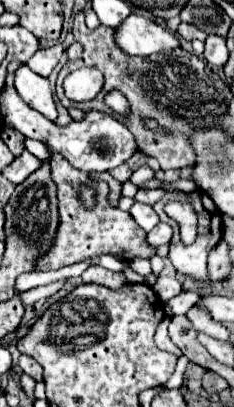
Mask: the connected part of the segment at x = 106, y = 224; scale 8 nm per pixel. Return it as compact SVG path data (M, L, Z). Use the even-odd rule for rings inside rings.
M52 151L50 167L52 167L52 179L58 185L60 227L58 227L58 235L56 235L54 247L38 261L38 267L42 271L60 269L64 265L86 261L86 259L92 259L92 257L98 257L98 255L104 255L104 253L114 255L114 257L124 259L124 261L132 261L136 257L150 259L150 257L156 255L156 249L146 245L146 231L136 225L132 215L110 205L110 201L108 201L108 193L110 193L108 183L90 181L88 173L74 169L56 151ZM80 187L94 187L96 189L96 203L94 203L92 209L86 209L82 205L82 199L80 199L80 193L78 193Z

